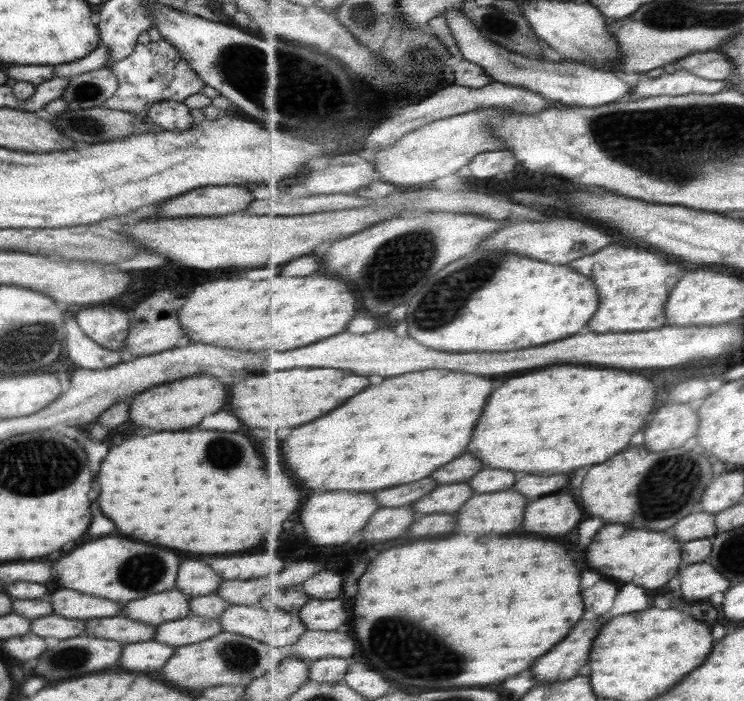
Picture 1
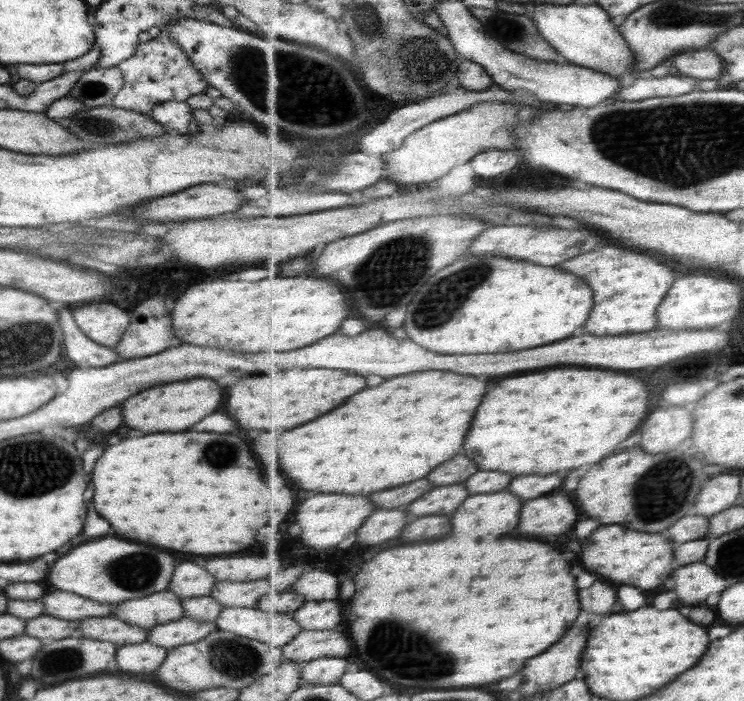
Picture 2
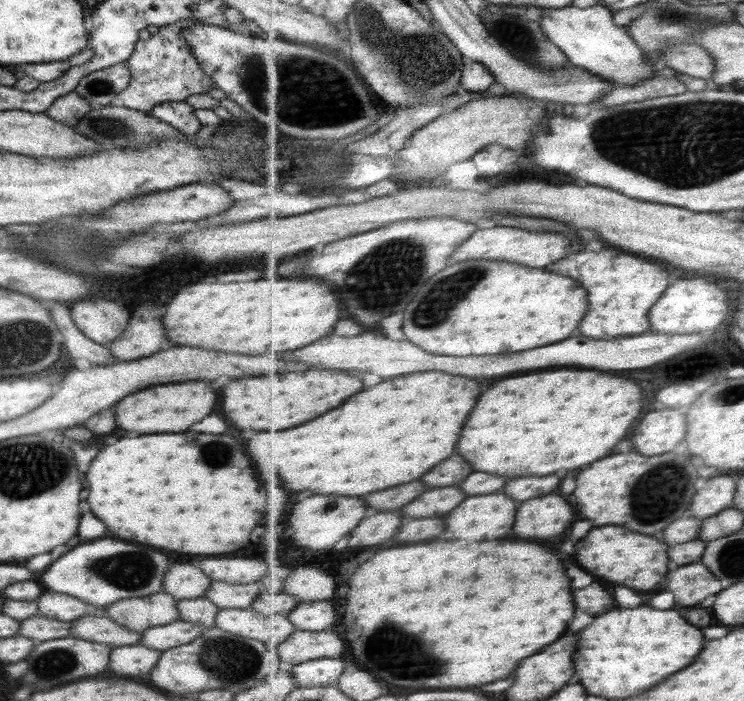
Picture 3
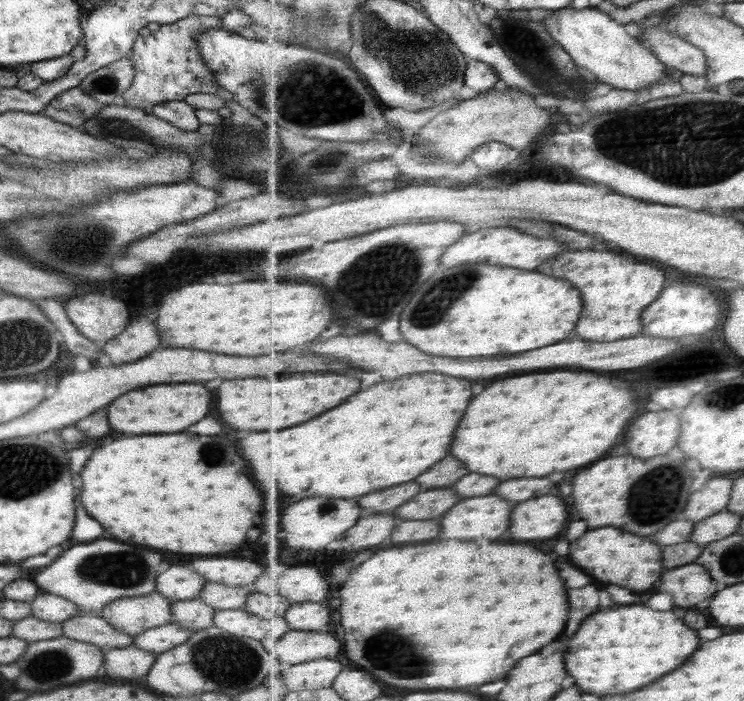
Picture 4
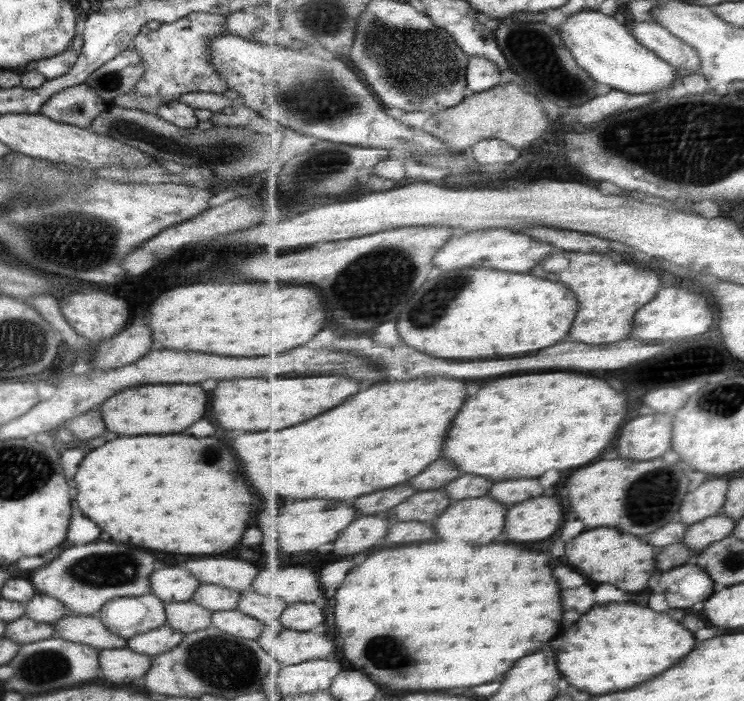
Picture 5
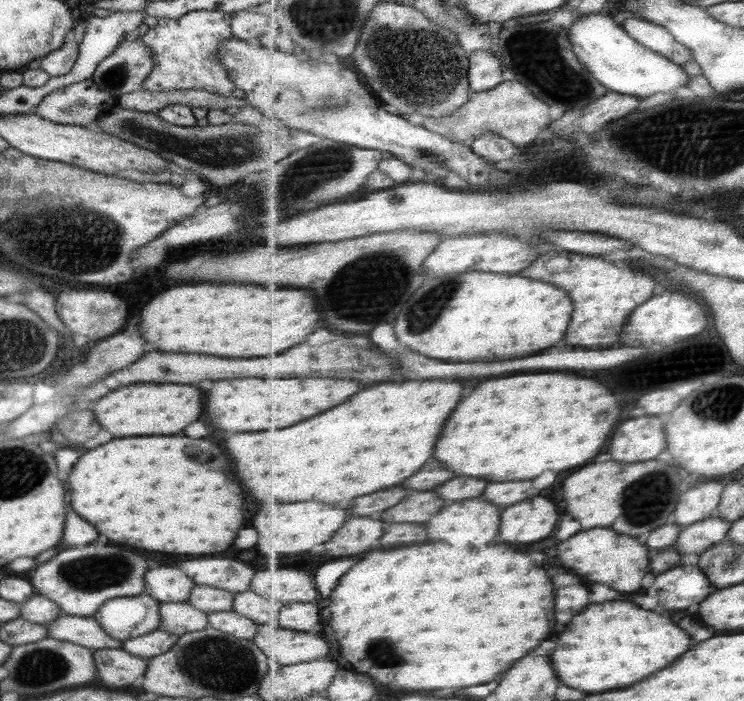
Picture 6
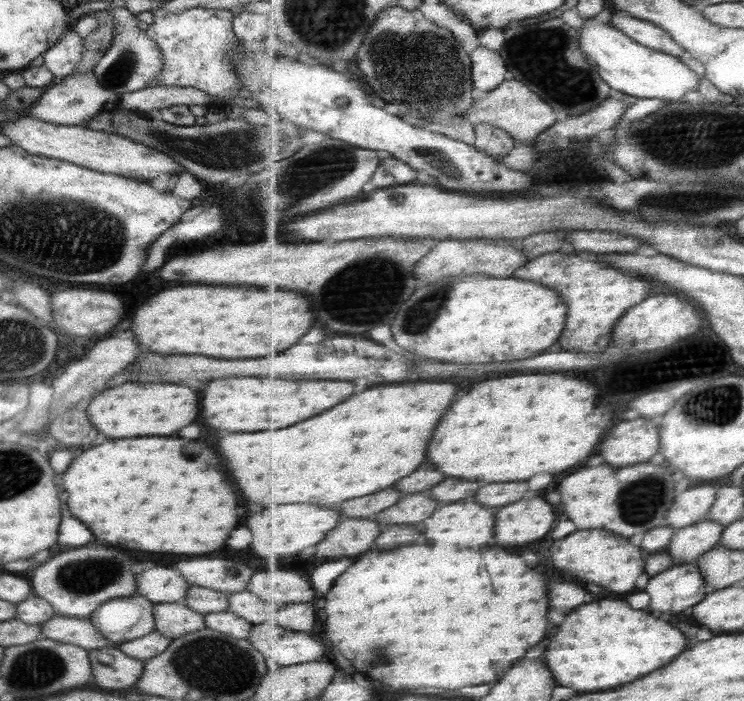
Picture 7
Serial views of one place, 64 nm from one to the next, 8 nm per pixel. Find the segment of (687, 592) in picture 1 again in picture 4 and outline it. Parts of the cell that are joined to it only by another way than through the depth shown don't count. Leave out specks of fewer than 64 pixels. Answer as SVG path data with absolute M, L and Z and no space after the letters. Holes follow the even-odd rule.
M695 562L663 572L661 592L669 592L677 606L691 608L717 594L719 583L705 566Z

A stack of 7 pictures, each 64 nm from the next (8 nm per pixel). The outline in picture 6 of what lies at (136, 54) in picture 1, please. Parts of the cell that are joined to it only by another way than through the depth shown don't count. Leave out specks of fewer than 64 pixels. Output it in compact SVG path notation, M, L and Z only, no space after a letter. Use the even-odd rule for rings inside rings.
M191 10L175 20L157 19L157 24L149 27L145 34L138 36L140 42L151 52L150 56L153 64L153 72L149 73L143 81L141 81L141 90L148 92L165 93L166 90L179 89L197 89L206 90L220 96L230 96L236 89L235 84L231 82L231 78L227 76L225 66L218 62L217 49L227 39L231 38L230 22L232 13L212 10Z

